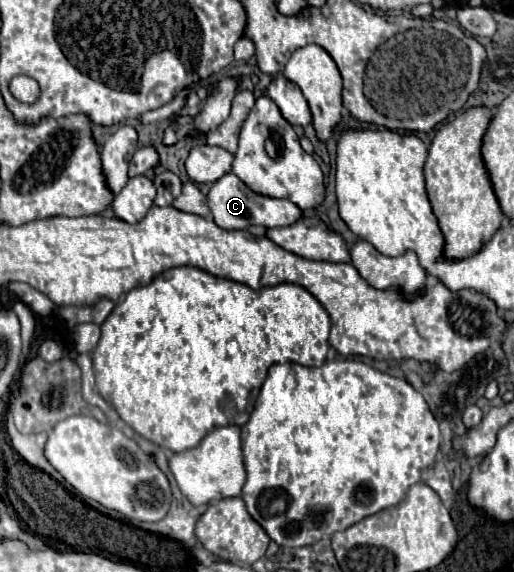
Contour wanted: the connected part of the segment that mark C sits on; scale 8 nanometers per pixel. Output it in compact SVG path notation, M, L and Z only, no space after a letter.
M227 173L213 183L207 195L207 205L221 229L247 229L249 225L263 225L271 229L291 225L293 221L297 221L297 217L301 217L301 209L297 209L297 205L287 199L275 199L251 191L235 173Z

